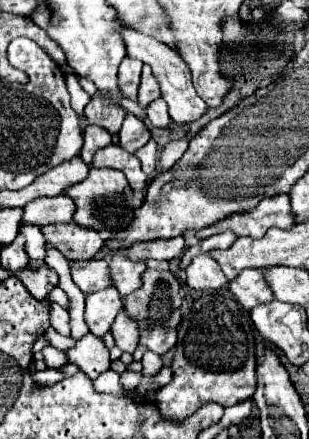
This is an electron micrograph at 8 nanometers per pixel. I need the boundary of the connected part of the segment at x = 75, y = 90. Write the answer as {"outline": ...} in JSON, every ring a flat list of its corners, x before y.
{"outline":[[72,73,66,75,66,85,68,85,68,93,70,93,70,97,72,97,72,109,80,115,80,127,82,127,82,131,84,131,84,127,88,125,88,121,86,121,86,117,84,117,84,107,86,107,86,103,90,101,90,95,80,87,76,75,72,75]]}

